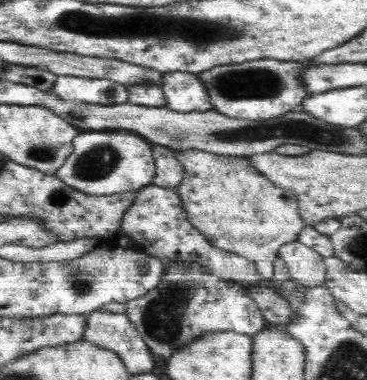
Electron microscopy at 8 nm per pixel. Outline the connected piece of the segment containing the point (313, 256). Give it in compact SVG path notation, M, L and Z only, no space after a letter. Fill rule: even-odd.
M298 241L282 245L278 255L286 262L292 280L312 288L326 283L325 258Z

